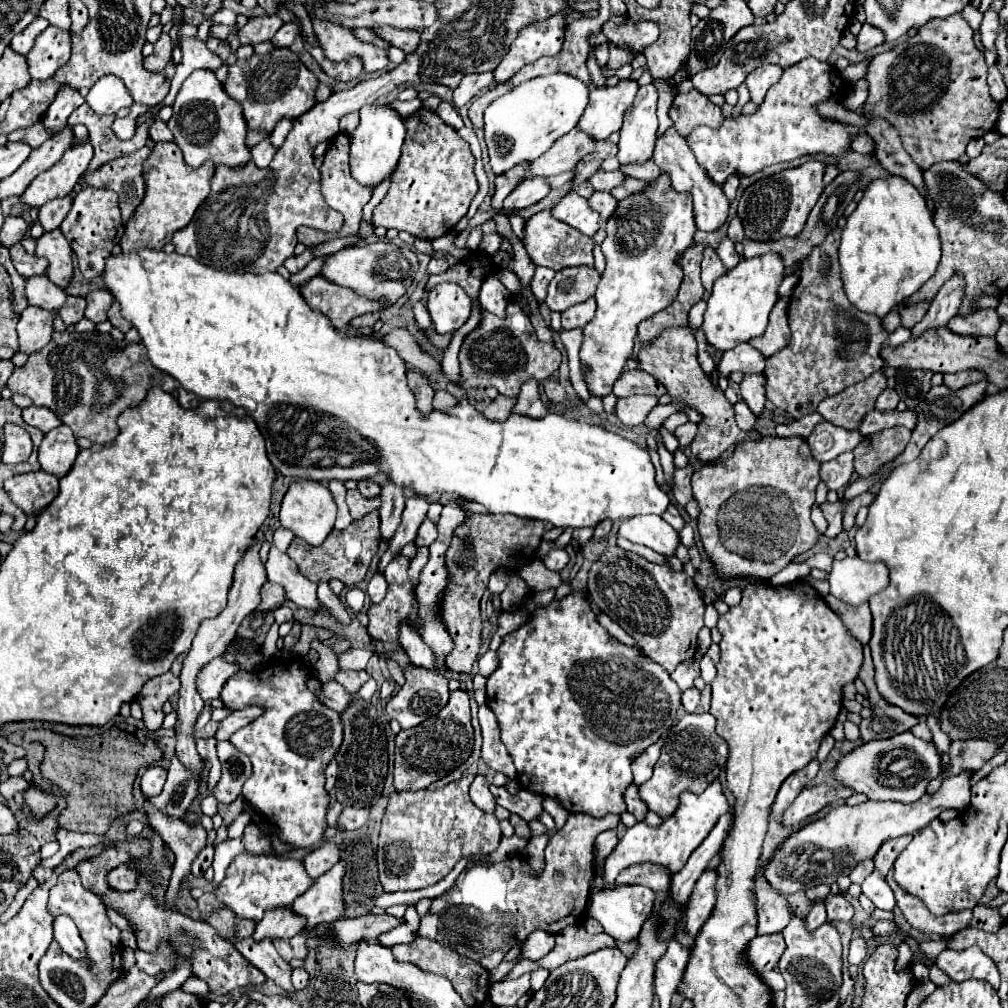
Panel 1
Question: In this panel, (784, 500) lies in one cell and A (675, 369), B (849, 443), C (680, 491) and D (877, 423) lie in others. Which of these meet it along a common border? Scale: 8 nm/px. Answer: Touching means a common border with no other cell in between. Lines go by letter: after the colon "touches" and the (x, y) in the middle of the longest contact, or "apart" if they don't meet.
A: touches (749, 440)
B: touches (811, 452)
C: touches (691, 485)
D: apart

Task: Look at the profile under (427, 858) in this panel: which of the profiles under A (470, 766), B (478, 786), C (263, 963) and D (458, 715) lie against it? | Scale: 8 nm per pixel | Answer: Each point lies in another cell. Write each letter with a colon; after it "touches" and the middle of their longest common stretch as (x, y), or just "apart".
A: touches (450, 782)
B: touches (473, 800)
C: apart
D: touches (411, 790)

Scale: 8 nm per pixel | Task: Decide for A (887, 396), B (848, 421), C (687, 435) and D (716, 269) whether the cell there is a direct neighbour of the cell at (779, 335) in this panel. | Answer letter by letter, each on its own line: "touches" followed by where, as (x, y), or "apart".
A: apart
B: apart
C: apart
D: apart

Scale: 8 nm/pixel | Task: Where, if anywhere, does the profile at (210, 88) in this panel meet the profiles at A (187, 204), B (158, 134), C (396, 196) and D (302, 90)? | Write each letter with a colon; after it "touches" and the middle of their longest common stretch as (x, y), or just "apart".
A: touches (187, 162)
B: touches (170, 131)
C: apart
D: touches (240, 104)

